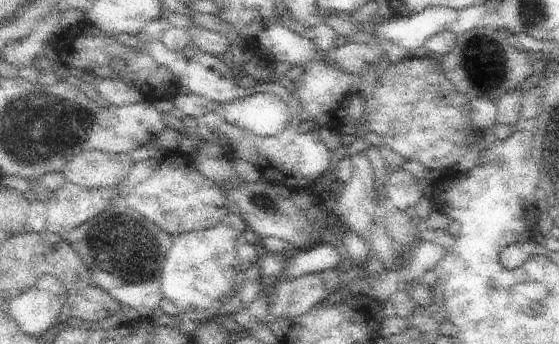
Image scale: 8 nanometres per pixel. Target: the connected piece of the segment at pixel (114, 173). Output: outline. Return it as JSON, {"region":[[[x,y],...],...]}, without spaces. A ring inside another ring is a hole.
{"region":[[[83,150],[64,164],[68,181],[89,189],[112,189],[122,186],[135,163],[128,153],[105,153]]]}

